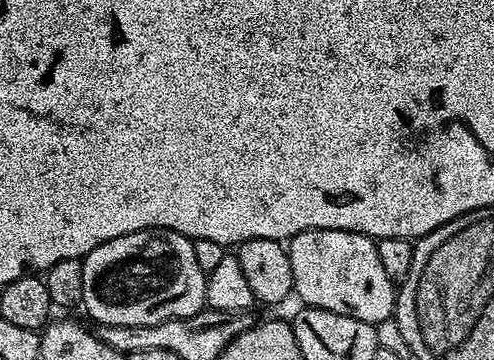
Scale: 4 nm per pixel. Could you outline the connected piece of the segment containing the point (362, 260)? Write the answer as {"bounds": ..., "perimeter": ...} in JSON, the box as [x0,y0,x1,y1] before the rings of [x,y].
{"bounds":[286,230,397,324],"perimeter":[[[306,230],[294,234],[286,243],[289,264],[293,268],[294,297],[299,297],[300,303],[353,316],[362,322],[376,324],[392,317],[395,313],[397,286],[385,273],[385,268],[381,265],[381,256],[377,256],[375,244],[376,239],[348,230]]]}

